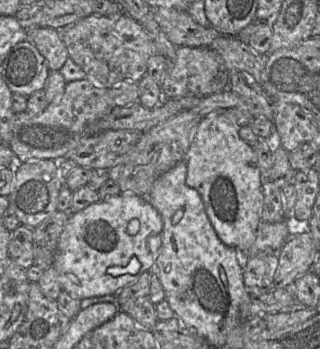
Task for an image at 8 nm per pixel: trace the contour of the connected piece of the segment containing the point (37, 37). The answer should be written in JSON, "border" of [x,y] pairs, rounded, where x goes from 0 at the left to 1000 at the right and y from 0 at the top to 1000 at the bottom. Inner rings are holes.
{"border":[[[122,77],[94,92],[94,115],[138,163],[156,203],[184,203],[213,169],[213,146],[178,83]]]}

